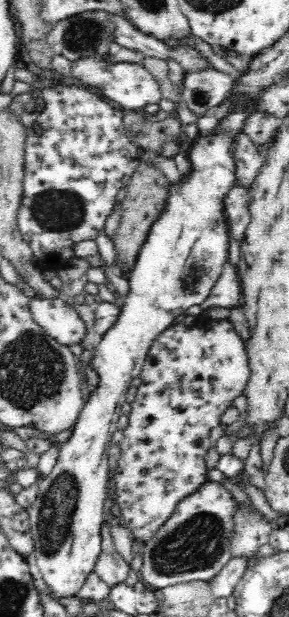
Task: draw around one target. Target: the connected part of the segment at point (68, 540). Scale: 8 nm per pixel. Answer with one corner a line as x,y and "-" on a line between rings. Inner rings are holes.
248,112
231,114
219,126
220,134
214,138
196,139
189,160
193,165
191,176
183,178
181,190
173,192
167,213
151,226
149,236
145,240
132,268
129,278
130,290
122,297
119,304
118,317
115,322
101,335
95,348
87,350
84,359
89,368
97,376
97,384
91,390
84,407
80,412
77,424
71,430
71,435
59,447
59,454
53,469
42,481
38,481
38,496
32,506
29,506
28,519
30,533
34,542
36,564
42,573
50,594
56,600
57,596
76,594
83,585
86,577
94,570
100,553
101,535
99,527
103,524
103,501
107,497
109,469
112,463
109,458
109,448
113,446
113,434
117,430
119,418
123,414
125,394
131,388
131,380
140,376
152,342
161,334
179,314
187,308
200,305
209,296
215,282
221,277
224,260
228,253
229,236
224,216
224,198
235,186
235,163
229,155
229,144
237,130
242,129
242,120

